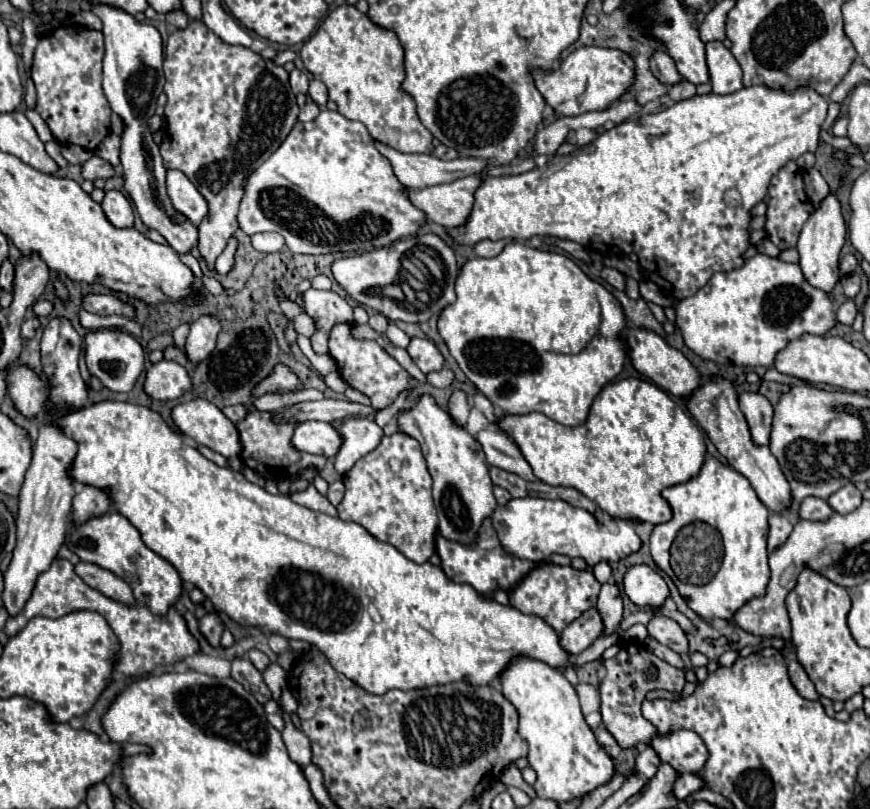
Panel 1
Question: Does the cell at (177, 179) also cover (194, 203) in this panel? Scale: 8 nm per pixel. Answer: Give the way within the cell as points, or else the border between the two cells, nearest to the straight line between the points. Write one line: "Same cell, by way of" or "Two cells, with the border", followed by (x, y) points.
Same cell, by way of (187, 190)

